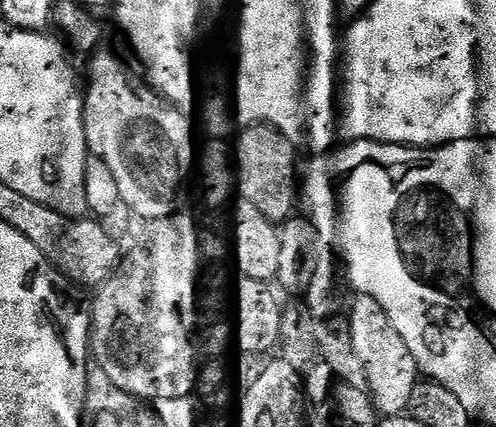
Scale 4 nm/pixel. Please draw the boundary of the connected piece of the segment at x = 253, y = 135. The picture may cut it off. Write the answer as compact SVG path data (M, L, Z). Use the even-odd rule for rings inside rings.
M265 123L247 127L238 140L238 160L236 159L236 184L246 195L245 203L260 209L267 218L275 222L286 220L294 212L294 203L300 200L300 192L294 189L294 148L290 145L291 137Z

